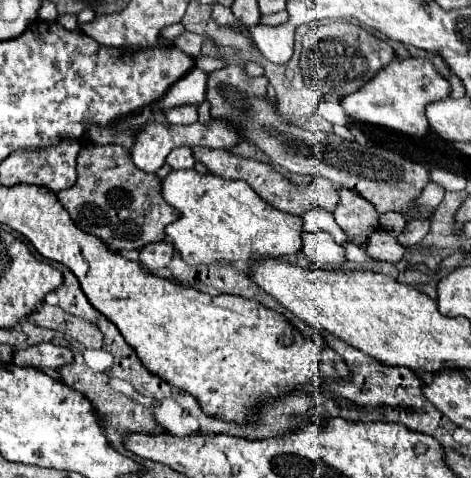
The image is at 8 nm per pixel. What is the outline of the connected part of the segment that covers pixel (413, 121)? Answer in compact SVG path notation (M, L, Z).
M405 58L393 60L389 68L383 68L365 88L345 96L341 106L358 122L385 126L409 136L425 136L429 124L425 118L425 106L435 100L449 96L449 82L435 72L435 66L427 58Z

